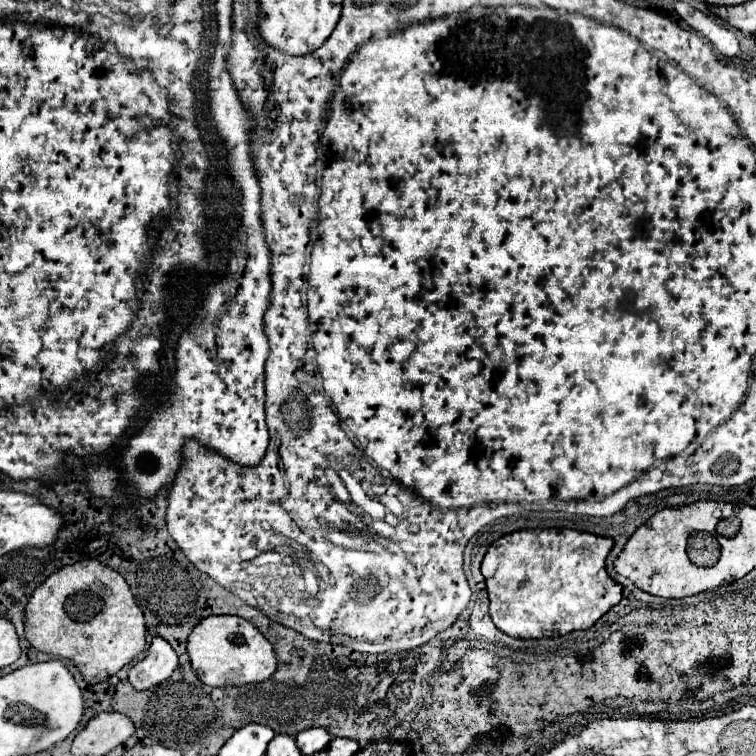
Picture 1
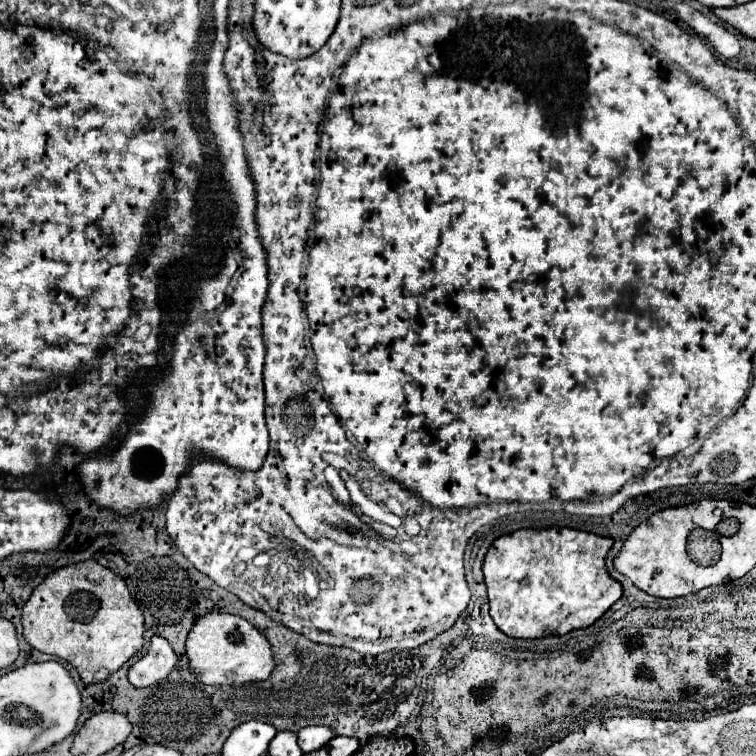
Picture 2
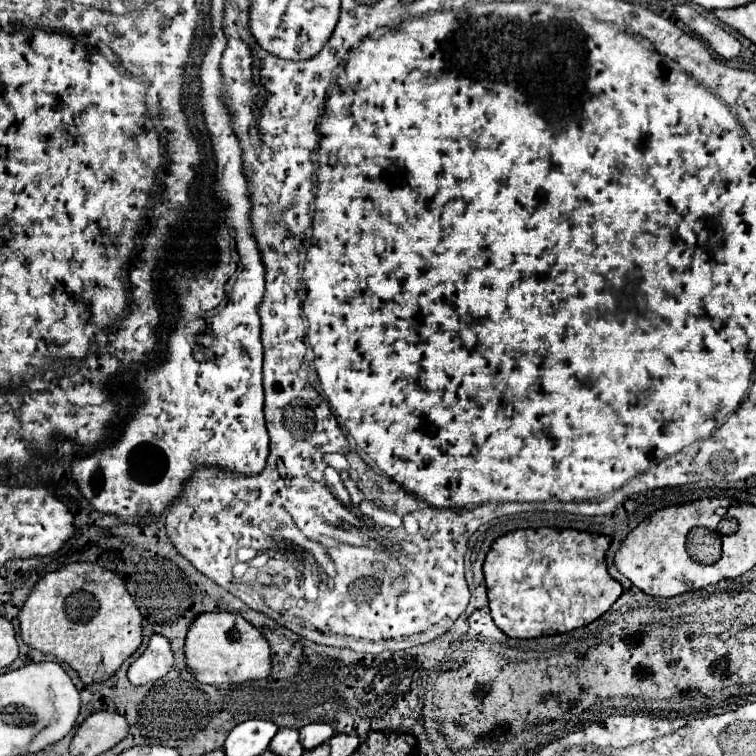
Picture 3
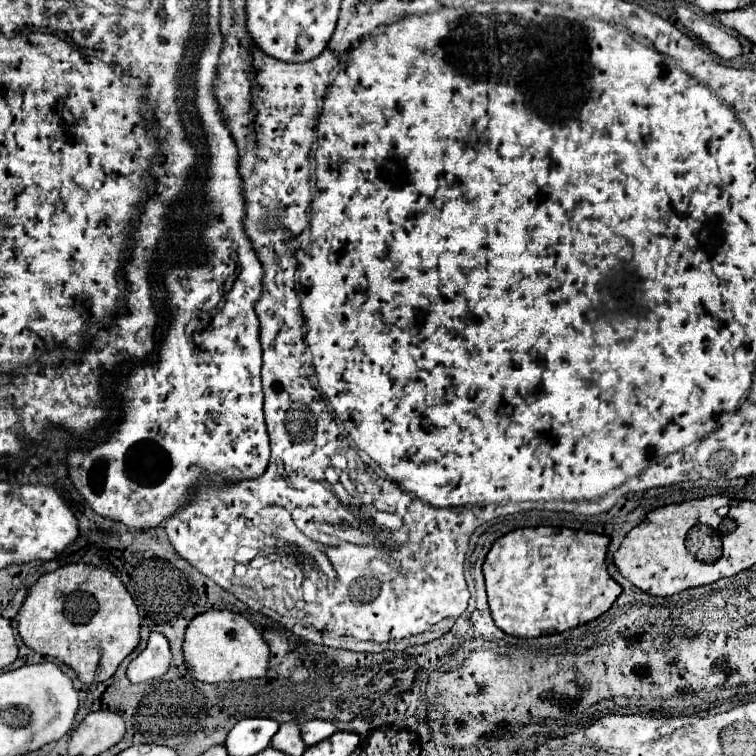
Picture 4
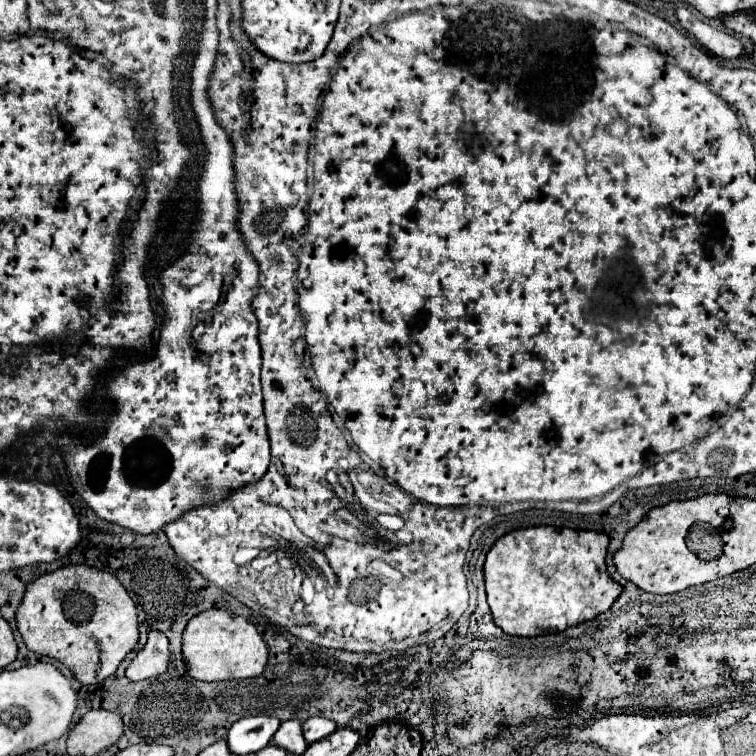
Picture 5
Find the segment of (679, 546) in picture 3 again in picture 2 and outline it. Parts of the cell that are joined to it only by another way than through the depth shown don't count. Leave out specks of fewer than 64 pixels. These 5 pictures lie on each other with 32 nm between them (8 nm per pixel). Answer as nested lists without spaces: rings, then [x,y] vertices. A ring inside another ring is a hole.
[[[700,500],[678,508],[666,508],[652,514],[642,522],[624,542],[622,550],[614,558],[614,568],[630,578],[640,590],[660,596],[660,598],[678,598],[700,592],[708,586],[718,586],[716,576],[712,576],[712,566],[702,568],[694,564],[686,554],[686,538],[694,528],[704,528],[714,532],[718,520],[722,518],[722,502]]]

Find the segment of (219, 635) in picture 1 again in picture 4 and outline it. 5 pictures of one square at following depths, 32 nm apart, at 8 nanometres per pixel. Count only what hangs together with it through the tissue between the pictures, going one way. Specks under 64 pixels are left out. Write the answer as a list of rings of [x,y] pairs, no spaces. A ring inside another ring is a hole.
[[[212,610],[196,616],[184,636],[184,660],[190,674],[208,684],[264,678],[270,650],[262,634],[242,616],[228,610]]]

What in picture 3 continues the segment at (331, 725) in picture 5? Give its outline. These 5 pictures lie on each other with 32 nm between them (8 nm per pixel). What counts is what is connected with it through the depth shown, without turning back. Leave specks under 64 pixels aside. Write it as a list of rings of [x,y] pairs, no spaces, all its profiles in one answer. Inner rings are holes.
[[[308,724],[300,730],[300,744],[304,750],[312,750],[318,748],[322,742],[328,742],[334,736],[332,728],[328,728],[328,724]]]

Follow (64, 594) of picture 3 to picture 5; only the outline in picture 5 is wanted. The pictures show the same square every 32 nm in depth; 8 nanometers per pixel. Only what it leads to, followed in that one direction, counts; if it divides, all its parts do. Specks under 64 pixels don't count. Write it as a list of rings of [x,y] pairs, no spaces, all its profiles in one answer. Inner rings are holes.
[[[84,564],[62,566],[28,584],[24,600],[16,612],[16,622],[24,644],[32,652],[60,660],[82,684],[98,684],[110,678],[126,654],[138,644],[138,612],[126,588],[114,574]]]

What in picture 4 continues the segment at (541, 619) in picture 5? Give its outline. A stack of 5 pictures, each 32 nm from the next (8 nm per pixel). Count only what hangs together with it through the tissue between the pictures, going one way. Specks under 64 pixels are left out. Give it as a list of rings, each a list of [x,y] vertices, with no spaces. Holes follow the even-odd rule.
[[[520,528],[498,538],[484,562],[486,592],[496,626],[516,638],[536,638],[540,634],[556,634],[582,626],[604,614],[622,594],[622,586],[612,580],[606,570],[606,550],[610,538],[604,534],[570,530],[570,528]]]

